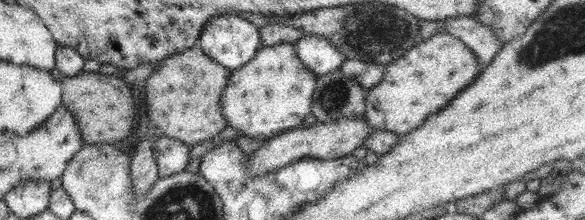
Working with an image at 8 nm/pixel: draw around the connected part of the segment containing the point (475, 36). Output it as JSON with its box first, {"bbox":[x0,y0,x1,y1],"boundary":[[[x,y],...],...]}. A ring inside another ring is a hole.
{"bbox":[442,16,502,67],"boundary":[[[460,16],[443,19],[442,33],[450,33],[463,41],[477,57],[477,62],[486,67],[493,57],[502,49],[502,43],[493,33],[491,27],[476,21],[473,16]]]}

